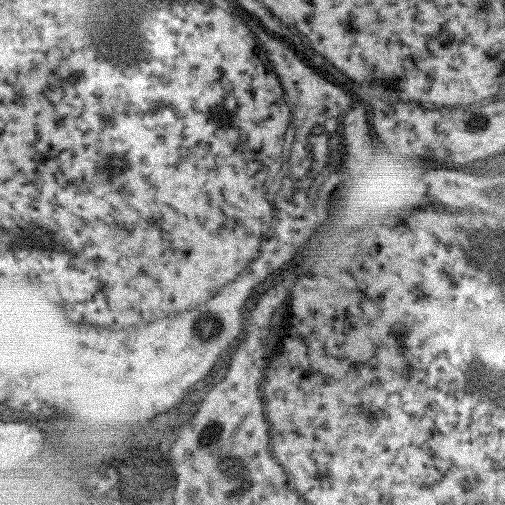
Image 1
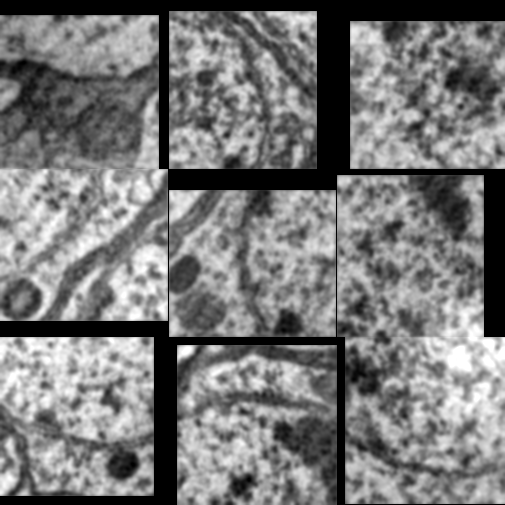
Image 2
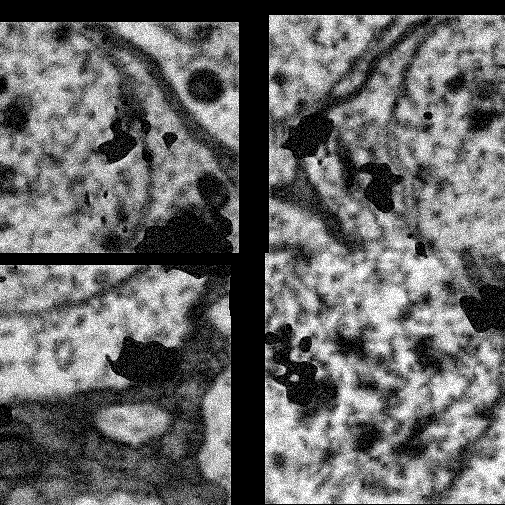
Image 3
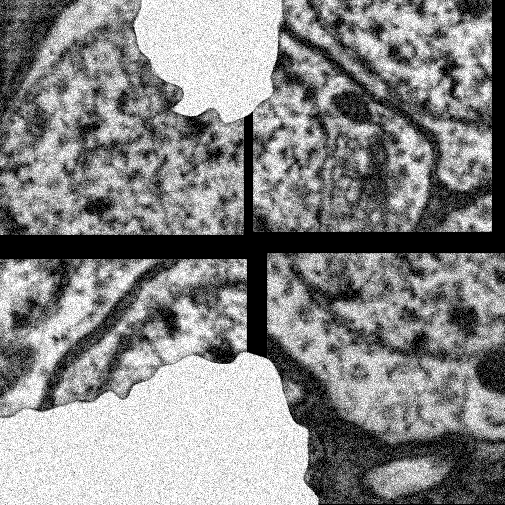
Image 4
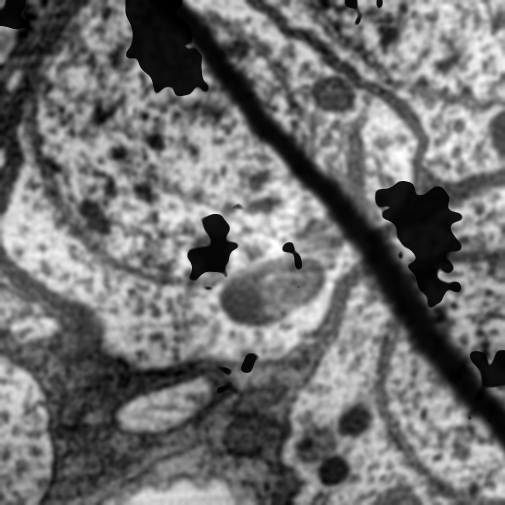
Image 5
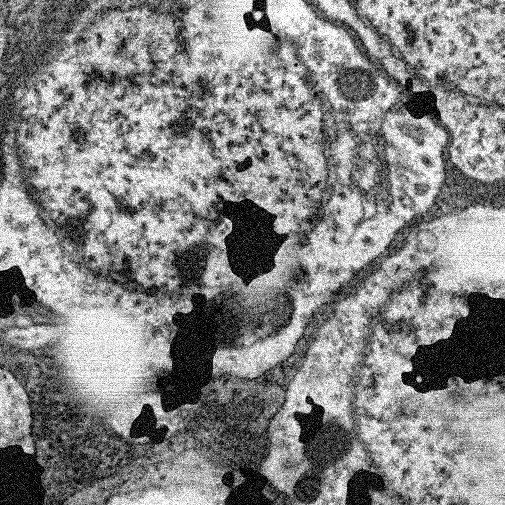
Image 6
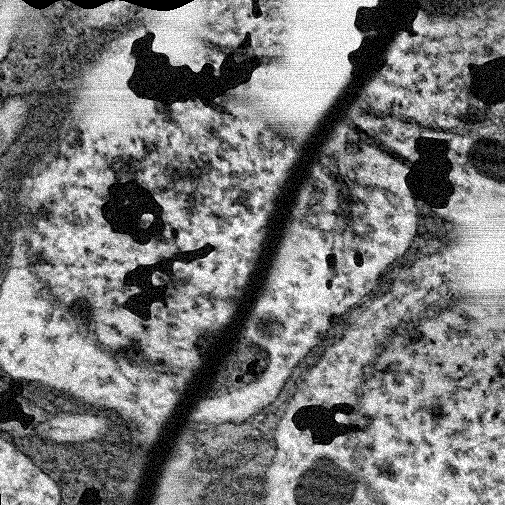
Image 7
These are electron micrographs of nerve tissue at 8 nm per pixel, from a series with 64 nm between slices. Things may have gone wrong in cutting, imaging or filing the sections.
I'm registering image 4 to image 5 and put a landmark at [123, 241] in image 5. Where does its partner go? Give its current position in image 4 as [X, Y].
[374, 310]

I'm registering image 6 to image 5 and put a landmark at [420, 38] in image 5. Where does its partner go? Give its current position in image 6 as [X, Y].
[440, 41]

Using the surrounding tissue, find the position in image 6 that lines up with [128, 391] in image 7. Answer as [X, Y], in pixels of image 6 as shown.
[106, 303]

